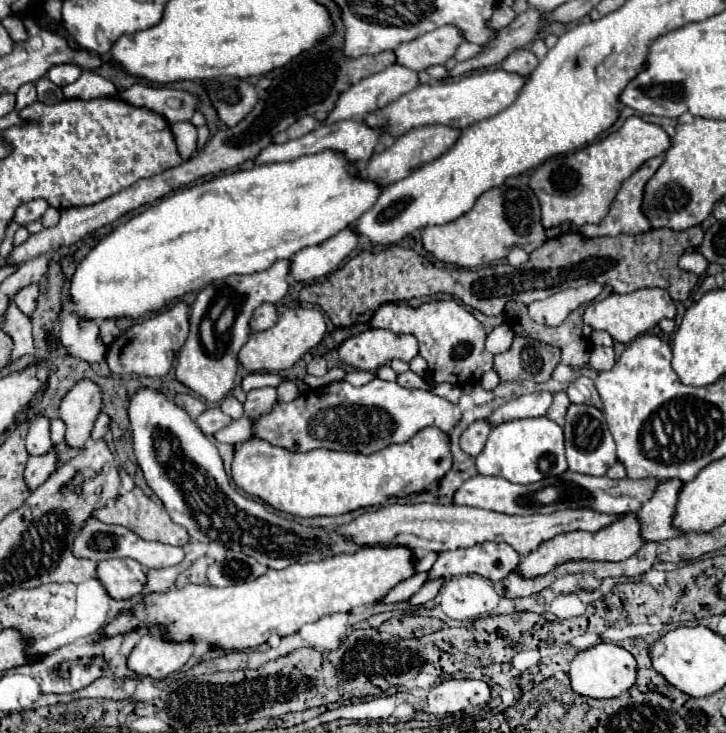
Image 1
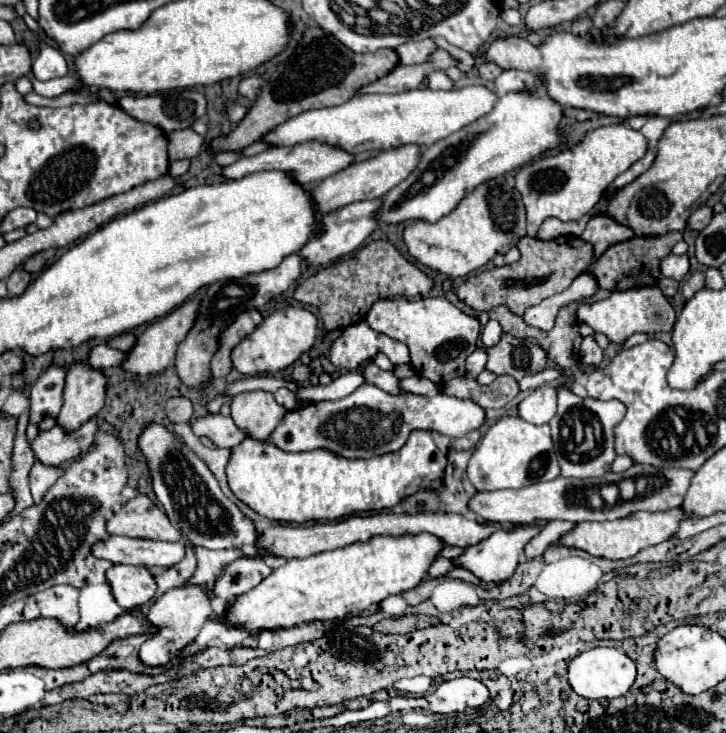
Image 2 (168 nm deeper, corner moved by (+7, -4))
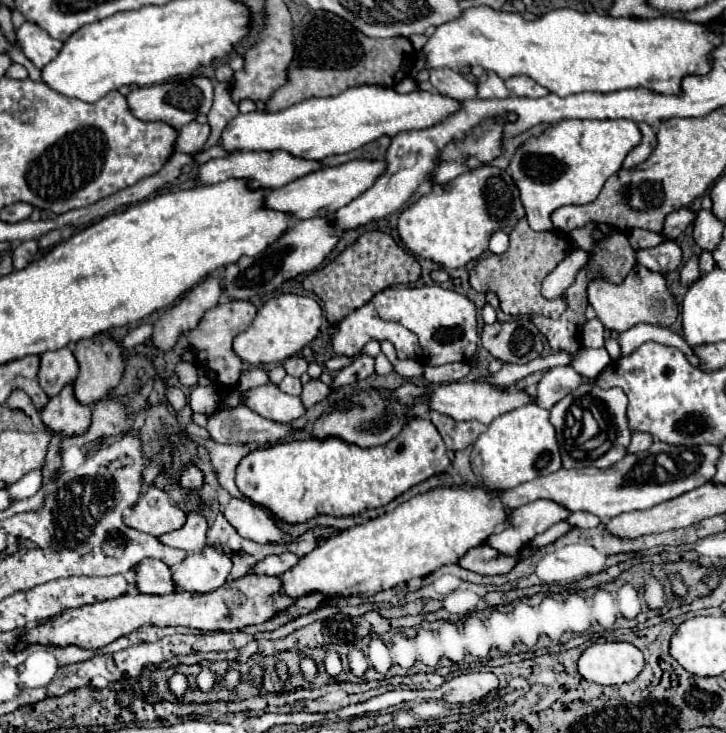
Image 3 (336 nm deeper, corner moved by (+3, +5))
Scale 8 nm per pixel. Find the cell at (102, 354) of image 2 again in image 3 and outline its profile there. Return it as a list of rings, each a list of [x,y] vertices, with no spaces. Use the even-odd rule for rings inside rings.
[[[141,324],[139,328],[135,328],[133,332],[129,332],[129,334],[125,336],[125,340],[121,342],[121,348],[123,348],[123,350],[131,350],[131,348],[135,348],[137,344],[143,344],[143,342],[151,336],[151,332],[153,332],[153,326],[151,326],[151,324]]]

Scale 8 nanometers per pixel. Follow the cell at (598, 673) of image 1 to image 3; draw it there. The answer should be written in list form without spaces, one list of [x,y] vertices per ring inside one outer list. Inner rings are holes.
[[[595,642],[579,658],[579,674],[593,684],[625,684],[643,668],[643,654],[629,642]]]

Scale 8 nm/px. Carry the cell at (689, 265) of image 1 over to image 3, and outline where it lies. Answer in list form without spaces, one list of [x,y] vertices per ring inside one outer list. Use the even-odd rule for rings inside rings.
[[[669,240],[669,242],[655,246],[655,248],[639,250],[637,260],[639,260],[639,264],[647,266],[653,272],[669,274],[669,272],[675,272],[681,266],[683,252],[681,252],[681,246],[677,242]]]

